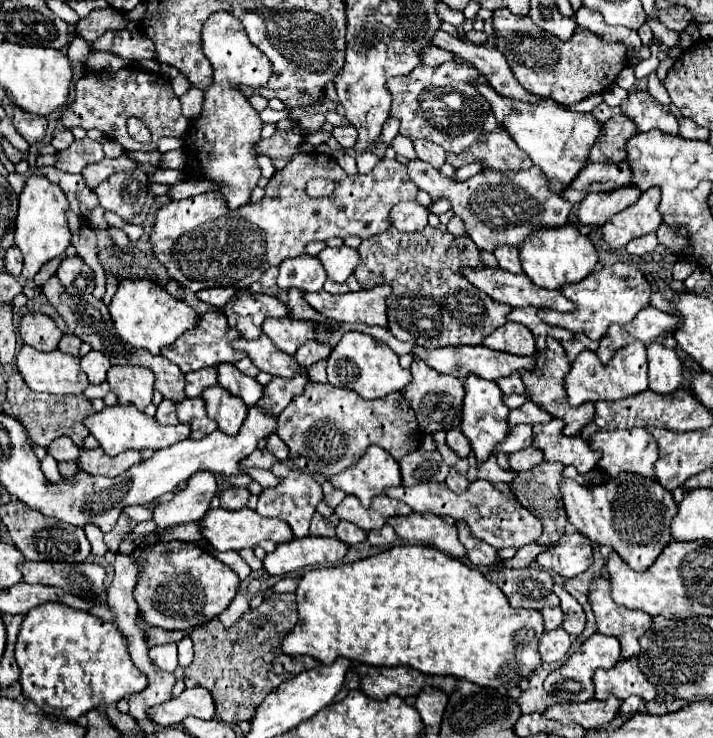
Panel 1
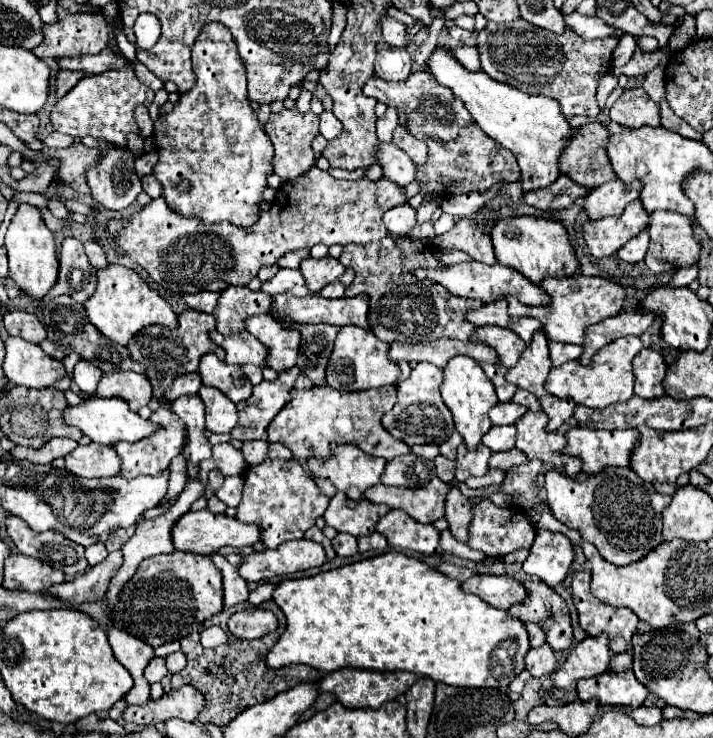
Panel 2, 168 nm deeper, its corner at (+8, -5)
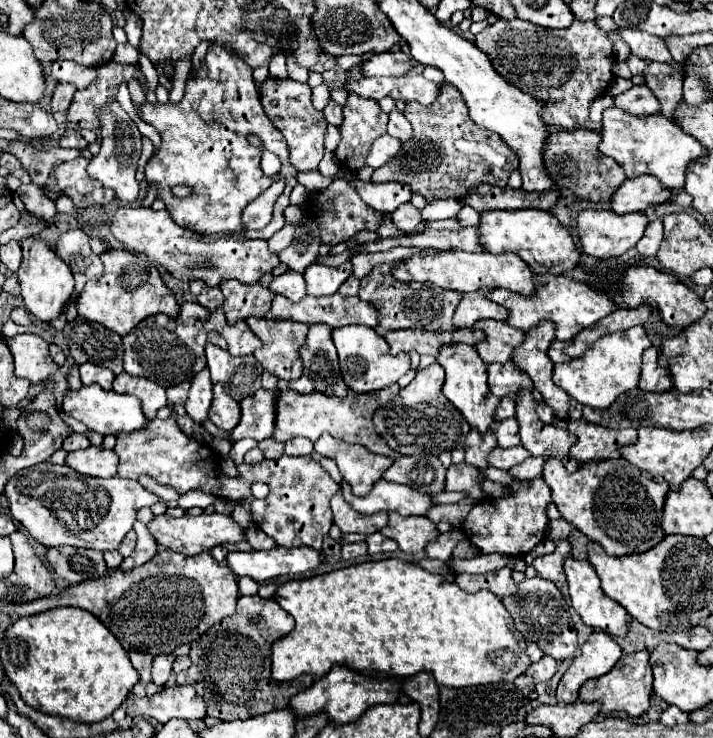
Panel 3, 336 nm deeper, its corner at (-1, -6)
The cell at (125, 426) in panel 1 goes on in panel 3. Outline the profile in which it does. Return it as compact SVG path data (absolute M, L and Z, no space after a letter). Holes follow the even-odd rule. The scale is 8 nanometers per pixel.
M98 385L82 387L80 391L66 391L64 395L64 413L82 421L90 431L96 431L100 435L116 435L116 433L134 433L148 425L148 419L144 417L140 409L140 399L132 395L120 395L114 391L102 391Z

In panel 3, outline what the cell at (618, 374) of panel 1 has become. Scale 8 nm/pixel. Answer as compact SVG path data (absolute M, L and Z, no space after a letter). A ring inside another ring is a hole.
M644 327L612 333L612 337L602 337L600 341L596 341L596 345L592 345L592 349L588 349L584 357L556 365L554 383L562 387L580 405L608 409L622 393L638 387L640 369L642 369L642 353L650 345L652 343Z

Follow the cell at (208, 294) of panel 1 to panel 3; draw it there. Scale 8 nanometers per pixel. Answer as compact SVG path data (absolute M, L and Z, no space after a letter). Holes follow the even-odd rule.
M198 281L196 283L192 283L190 285L190 291L192 291L192 295L198 299L198 303L200 305L204 305L208 311L216 311L218 307L222 307L222 303L224 303L224 295L222 295L222 291L220 291L220 287L218 289L208 289L206 285L200 285Z

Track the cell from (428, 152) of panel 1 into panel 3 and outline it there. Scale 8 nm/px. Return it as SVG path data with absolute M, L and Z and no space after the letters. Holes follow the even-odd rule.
M394 109L394 111L390 113L390 121L388 121L388 135L396 137L396 139L398 139L398 141L402 141L402 143L406 143L406 141L410 141L410 139L414 137L412 125L408 123L408 119L406 119L398 109Z

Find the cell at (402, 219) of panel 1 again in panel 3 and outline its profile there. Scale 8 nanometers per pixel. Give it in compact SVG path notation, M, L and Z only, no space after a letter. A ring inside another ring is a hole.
M404 203L400 205L394 213L392 213L392 223L400 229L400 231L412 231L416 229L416 225L422 221L420 211L412 205L412 203Z

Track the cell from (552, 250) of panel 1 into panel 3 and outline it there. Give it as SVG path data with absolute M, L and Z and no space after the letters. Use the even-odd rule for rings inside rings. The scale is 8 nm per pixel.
M536 209L488 211L482 213L482 221L478 227L480 227L480 243L484 245L486 251L494 255L514 253L522 257L536 275L542 273L562 275L572 271L580 263L580 253L570 237L570 231L550 211L536 211Z

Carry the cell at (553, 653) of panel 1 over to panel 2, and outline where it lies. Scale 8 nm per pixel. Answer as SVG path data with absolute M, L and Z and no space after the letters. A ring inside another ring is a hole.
M549 644L531 648L525 656L525 670L529 670L529 674L535 678L549 676L555 670L555 666L557 666L557 658Z

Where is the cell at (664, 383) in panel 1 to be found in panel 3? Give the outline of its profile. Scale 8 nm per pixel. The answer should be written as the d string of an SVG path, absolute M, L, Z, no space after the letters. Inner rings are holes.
M650 347L644 351L644 361L642 361L642 375L640 375L640 389L642 391L652 391L652 393L666 393L672 389L672 381L668 377L668 369L658 365L658 349Z

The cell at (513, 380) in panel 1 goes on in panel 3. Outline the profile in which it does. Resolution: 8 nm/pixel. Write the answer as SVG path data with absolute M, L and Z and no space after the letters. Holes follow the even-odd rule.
M514 361L488 365L488 385L496 397L516 395L522 389L526 389L526 391L534 389L530 377L526 373L520 373L520 369L514 365Z

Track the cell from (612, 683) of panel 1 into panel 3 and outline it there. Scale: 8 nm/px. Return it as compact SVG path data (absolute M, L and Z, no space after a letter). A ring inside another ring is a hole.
M638 651L632 655L622 655L622 659L614 665L612 671L598 679L590 679L580 689L580 699L586 703L598 701L602 705L602 713L624 711L630 717L640 717L650 709L652 697L652 671L648 663L648 651Z

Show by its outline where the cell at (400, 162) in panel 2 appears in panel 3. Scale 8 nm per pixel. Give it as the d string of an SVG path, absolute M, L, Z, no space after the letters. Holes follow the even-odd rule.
M384 135L384 137L378 137L374 143L372 143L372 149L368 153L368 159L366 163L372 167L372 169L378 169L380 165L386 165L390 159L396 159L398 153L400 153L402 145L400 141L396 141L394 137L390 135Z

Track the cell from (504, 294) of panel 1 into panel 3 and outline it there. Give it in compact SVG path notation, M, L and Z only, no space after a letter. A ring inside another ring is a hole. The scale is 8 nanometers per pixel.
M448 251L442 255L434 255L434 257L410 257L406 261L396 263L396 267L392 269L394 277L398 277L398 281L420 281L420 283L434 283L442 289L452 289L452 291L460 291L460 293L474 293L480 289L496 289L496 287L504 287L510 289L514 293L520 293L522 297L534 297L536 295L536 287L532 283L532 271L530 267L516 255L512 253L504 253L504 255L492 255L488 251L484 253L464 253L464 251Z

